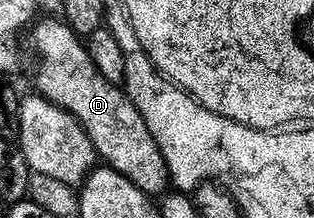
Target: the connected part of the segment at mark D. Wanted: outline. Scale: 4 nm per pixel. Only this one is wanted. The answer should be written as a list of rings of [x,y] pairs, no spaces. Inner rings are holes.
[[[61,18],[40,19],[28,31],[30,43],[38,54],[38,72],[34,75],[34,83],[38,86],[35,87],[37,94],[41,95],[45,102],[53,103],[55,108],[65,111],[77,126],[86,130],[89,146],[94,148],[105,166],[128,177],[128,181],[132,181],[132,185],[136,185],[136,189],[140,189],[145,195],[161,196],[168,187],[165,158],[153,140],[152,133],[148,131],[144,118],[140,117],[125,90],[119,84],[104,81],[104,77],[100,77],[100,69],[92,65],[85,42]]]

